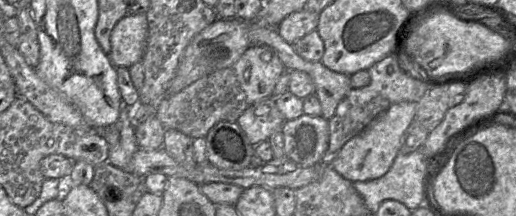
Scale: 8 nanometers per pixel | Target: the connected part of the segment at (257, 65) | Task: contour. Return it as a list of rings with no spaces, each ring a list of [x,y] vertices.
[[[251,45],[232,67],[249,105],[270,98],[282,73],[282,61],[269,47]]]

